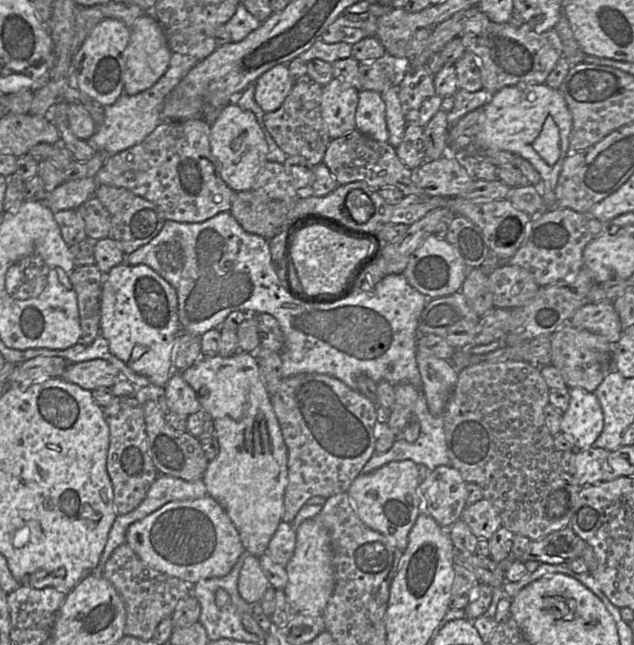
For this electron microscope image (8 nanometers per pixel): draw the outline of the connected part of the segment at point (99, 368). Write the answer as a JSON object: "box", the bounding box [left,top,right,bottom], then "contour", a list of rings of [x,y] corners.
{"box":[61,359,122,391],"contour":[[[93,359],[70,364],[61,378],[67,382],[77,384],[89,391],[99,387],[111,388],[122,375],[111,363],[102,359]]]}

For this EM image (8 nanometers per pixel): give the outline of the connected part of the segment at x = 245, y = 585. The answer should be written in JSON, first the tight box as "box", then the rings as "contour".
{"box":[238,555,270,603],"contour":[[[250,555],[244,560],[238,576],[238,592],[247,603],[262,599],[270,583],[257,557]]]}

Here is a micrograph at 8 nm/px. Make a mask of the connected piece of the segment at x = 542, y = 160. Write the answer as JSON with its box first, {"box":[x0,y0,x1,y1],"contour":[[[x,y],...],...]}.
{"box":[457,83,572,209],"contour":[[[528,83],[507,86],[493,94],[491,100],[483,106],[483,110],[478,133],[471,139],[466,149],[457,153],[470,154],[475,149],[499,149],[523,157],[533,165],[542,178],[544,209],[555,208],[555,189],[564,160],[570,154],[569,144],[572,129],[572,115],[563,94],[559,89],[550,88],[546,84]]]}

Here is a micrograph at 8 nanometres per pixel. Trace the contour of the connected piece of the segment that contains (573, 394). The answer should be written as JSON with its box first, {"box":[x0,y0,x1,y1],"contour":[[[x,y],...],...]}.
{"box":[561,387,604,449],"contour":[[[580,387],[570,388],[569,406],[562,416],[561,432],[571,439],[575,449],[592,447],[603,425],[604,415],[595,393]]]}

